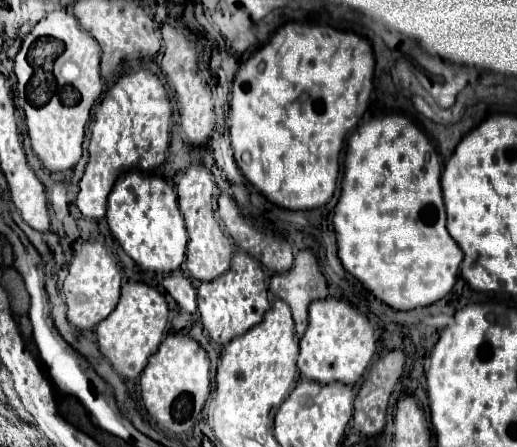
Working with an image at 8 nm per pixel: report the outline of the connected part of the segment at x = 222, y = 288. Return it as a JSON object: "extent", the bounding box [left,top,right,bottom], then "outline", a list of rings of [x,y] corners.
{"extent":[198,251,270,345],"outline":[[[238,251],[232,257],[232,267],[228,273],[220,275],[218,279],[210,283],[200,283],[198,287],[198,309],[204,329],[208,331],[210,339],[226,345],[234,337],[246,333],[250,327],[258,325],[264,317],[264,313],[270,309],[268,291],[264,283],[264,271],[254,257],[250,257],[244,251]]]}

